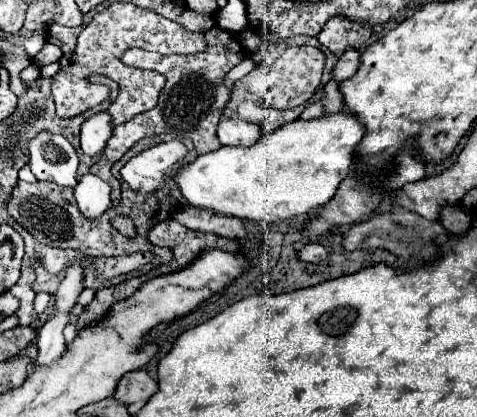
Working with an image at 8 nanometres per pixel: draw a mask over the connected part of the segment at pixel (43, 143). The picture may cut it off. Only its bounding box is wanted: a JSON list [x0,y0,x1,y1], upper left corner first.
[29,130,79,188]

